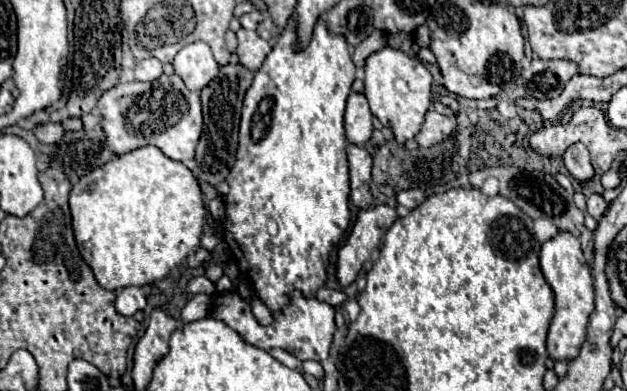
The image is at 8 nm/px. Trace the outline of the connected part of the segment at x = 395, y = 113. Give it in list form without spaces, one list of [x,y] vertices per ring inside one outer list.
[[[383,47],[371,53],[365,61],[365,97],[369,99],[371,113],[395,133],[395,139],[403,145],[407,139],[413,139],[425,113],[431,105],[431,73],[421,61],[413,61],[413,53],[405,53],[393,47]]]

